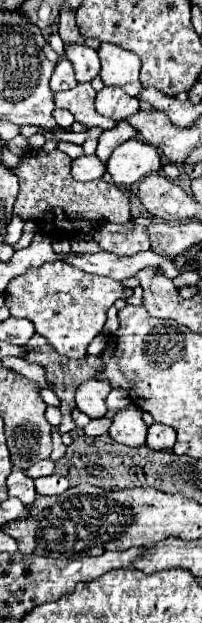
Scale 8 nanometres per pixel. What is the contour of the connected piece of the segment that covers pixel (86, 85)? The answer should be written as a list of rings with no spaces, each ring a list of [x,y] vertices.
[[[83,82],[71,90],[63,90],[63,92],[55,94],[57,108],[69,110],[75,116],[75,120],[81,122],[85,128],[93,128],[93,126],[99,126],[103,130],[113,128],[117,124],[117,120],[101,116],[95,110],[93,100],[95,100],[95,90],[93,90],[91,82]]]

